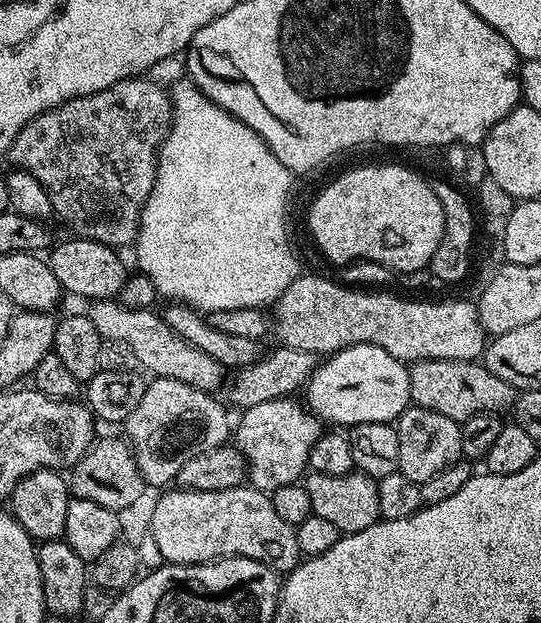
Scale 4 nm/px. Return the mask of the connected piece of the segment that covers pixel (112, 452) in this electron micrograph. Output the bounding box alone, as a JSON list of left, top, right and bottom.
[67,438,147,513]

